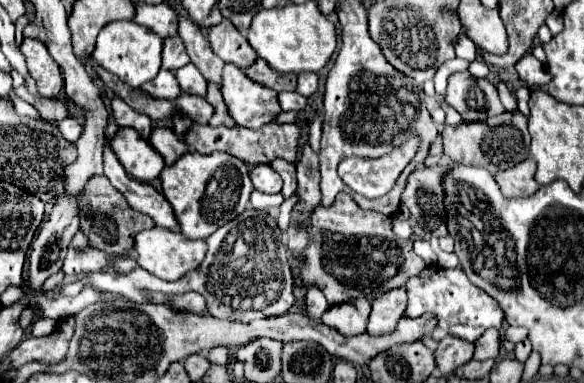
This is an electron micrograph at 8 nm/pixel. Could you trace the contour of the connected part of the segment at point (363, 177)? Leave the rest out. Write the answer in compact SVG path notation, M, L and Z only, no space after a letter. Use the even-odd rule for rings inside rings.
M412 137L404 145L392 149L390 153L378 159L362 159L362 157L346 157L338 165L338 173L342 181L356 193L376 199L386 195L404 167L414 159L420 147L420 139Z

